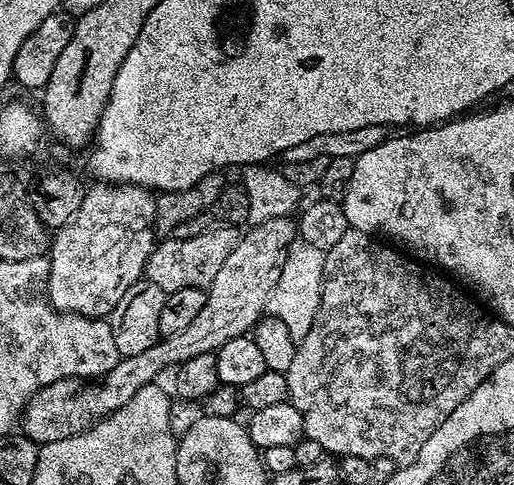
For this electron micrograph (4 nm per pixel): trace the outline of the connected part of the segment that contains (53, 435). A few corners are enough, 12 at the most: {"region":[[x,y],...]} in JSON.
{"region":[[294,219],[244,231],[181,334],[98,382],[58,380],[23,407],[22,435],[61,442],[267,312]]}

